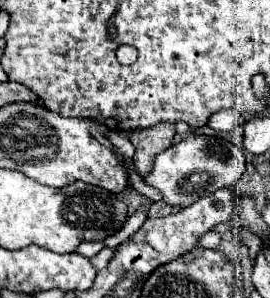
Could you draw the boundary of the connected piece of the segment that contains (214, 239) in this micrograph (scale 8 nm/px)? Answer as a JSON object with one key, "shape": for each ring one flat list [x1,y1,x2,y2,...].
{"shape":[[209,231,203,237,200,238,200,241,198,242,198,245,196,245,196,247,215,249,218,247,220,242,221,242,220,235,214,231]]}

